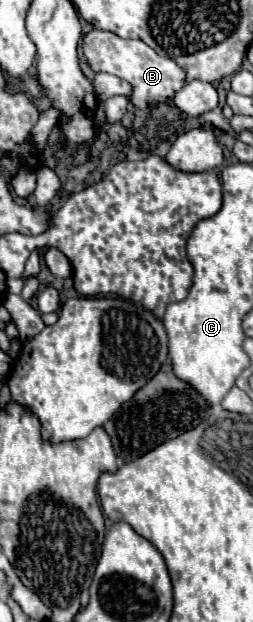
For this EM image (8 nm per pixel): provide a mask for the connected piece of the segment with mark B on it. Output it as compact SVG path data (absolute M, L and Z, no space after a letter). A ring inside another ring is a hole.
M92 30L82 38L82 50L94 72L108 72L132 84L134 94L130 102L136 108L146 108L148 102L154 98L168 100L174 96L176 90L180 90L186 84L182 68L174 60L156 54L142 40L124 40L106 30Z

